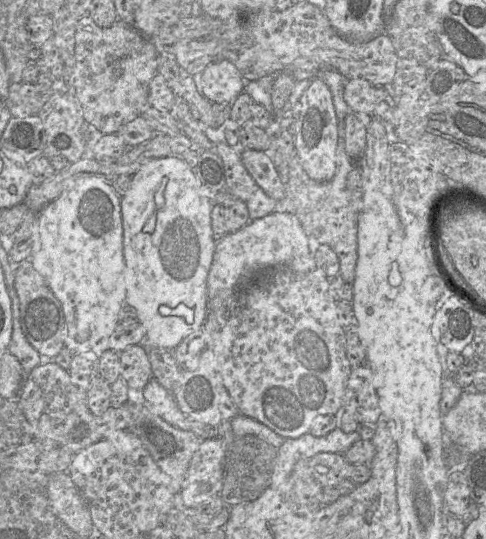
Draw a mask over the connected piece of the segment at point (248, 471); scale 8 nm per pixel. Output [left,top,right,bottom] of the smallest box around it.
[214,420,278,507]

